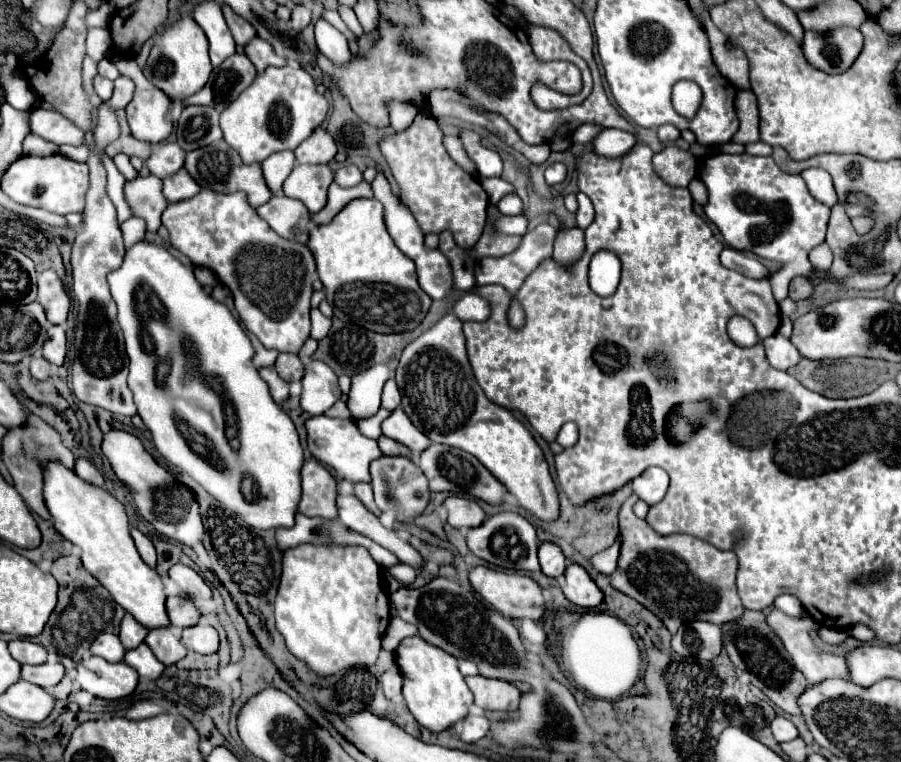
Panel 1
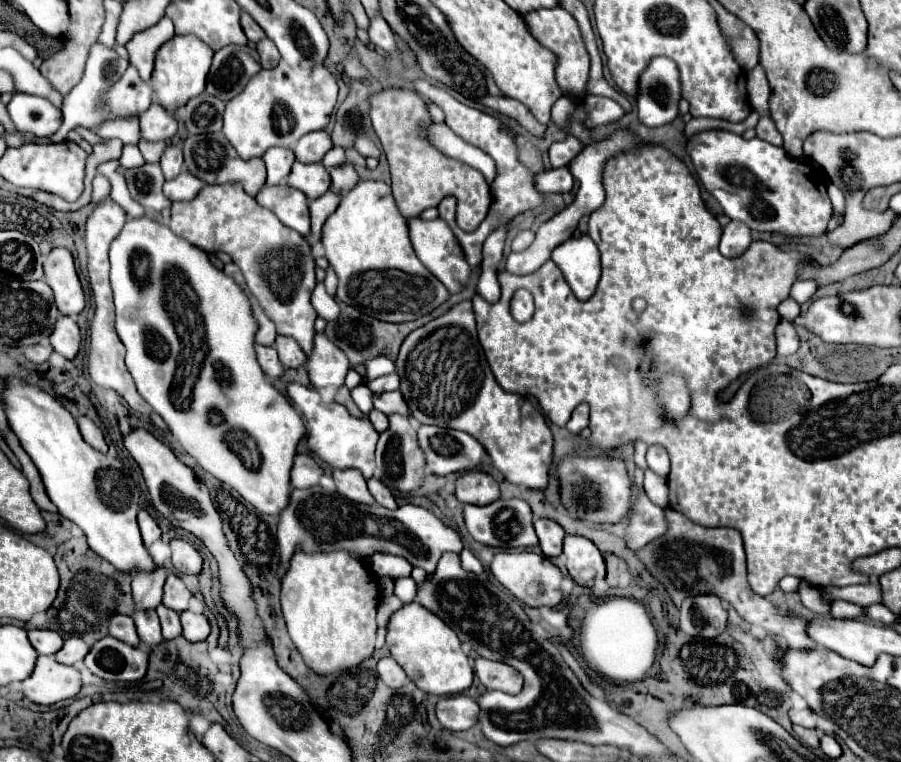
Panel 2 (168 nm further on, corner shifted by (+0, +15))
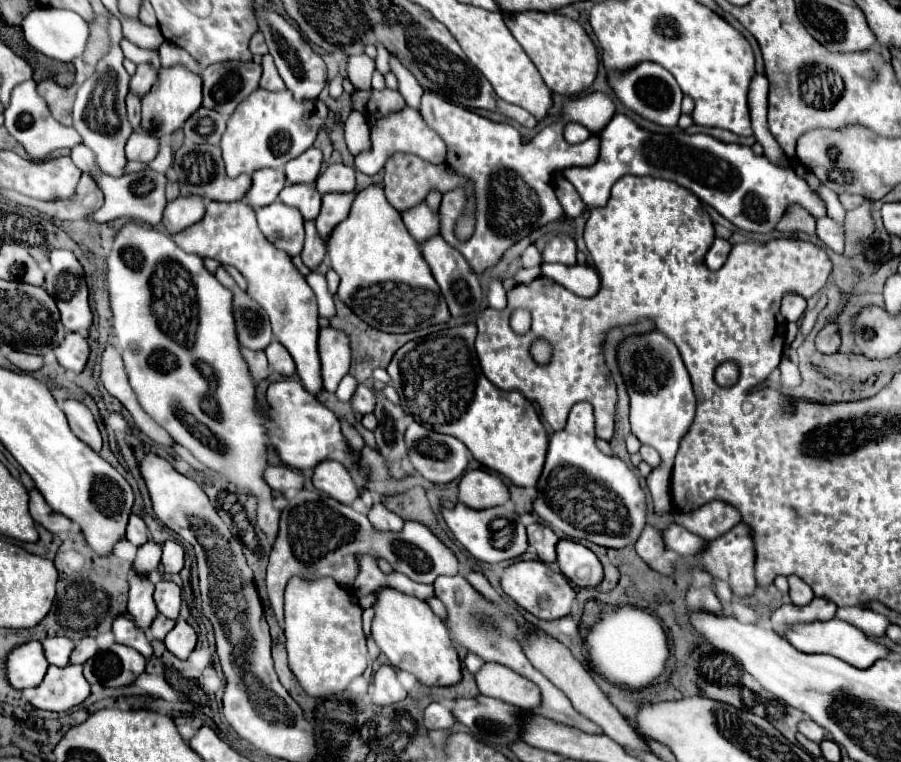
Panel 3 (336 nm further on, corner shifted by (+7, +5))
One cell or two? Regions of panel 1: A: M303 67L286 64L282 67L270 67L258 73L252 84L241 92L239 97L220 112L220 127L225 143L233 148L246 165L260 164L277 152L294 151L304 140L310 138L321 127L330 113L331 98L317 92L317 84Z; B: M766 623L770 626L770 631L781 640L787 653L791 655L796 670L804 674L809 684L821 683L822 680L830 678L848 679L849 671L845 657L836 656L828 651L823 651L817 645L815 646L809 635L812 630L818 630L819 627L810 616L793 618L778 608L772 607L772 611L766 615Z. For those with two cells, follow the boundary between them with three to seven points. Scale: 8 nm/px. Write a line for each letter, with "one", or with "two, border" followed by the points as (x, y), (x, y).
A: one
B: one

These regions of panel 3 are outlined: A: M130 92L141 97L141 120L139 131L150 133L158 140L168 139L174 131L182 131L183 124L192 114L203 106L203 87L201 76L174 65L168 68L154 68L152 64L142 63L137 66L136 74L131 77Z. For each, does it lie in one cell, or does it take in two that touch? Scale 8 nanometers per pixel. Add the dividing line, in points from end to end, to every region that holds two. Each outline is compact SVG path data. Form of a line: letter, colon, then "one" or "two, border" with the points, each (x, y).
A: two, border (160, 69), (158, 77), (141, 98)

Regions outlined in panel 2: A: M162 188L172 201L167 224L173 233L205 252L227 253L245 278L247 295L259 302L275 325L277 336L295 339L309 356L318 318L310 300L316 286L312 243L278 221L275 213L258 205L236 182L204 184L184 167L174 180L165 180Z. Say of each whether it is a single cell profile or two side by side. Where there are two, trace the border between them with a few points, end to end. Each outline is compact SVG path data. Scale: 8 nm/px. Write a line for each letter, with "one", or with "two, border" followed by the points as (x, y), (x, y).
A: two, border (204, 184), (191, 199), (174, 200), (172, 202)

